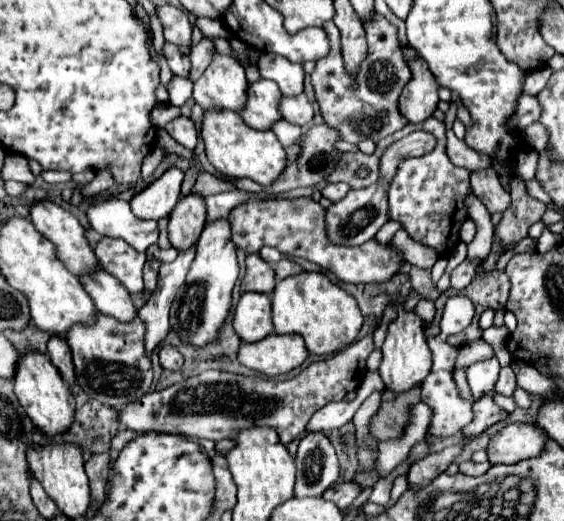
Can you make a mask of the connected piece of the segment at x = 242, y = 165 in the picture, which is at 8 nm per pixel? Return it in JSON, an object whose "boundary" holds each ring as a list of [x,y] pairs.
{"boundary":[[[204,112],[200,134],[210,164],[228,178],[252,178],[268,186],[286,168],[286,152],[276,134],[272,130],[256,132],[240,118],[238,112]]]}

